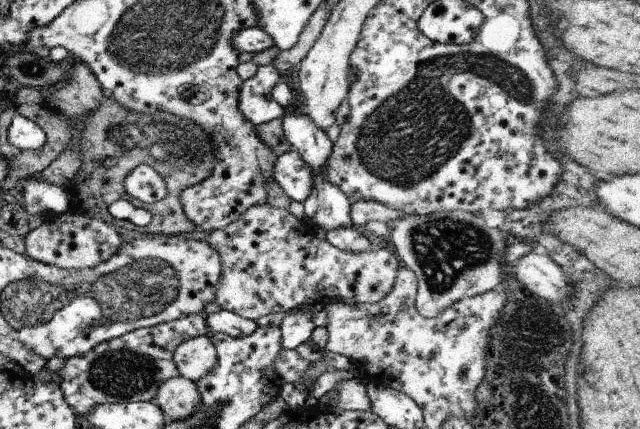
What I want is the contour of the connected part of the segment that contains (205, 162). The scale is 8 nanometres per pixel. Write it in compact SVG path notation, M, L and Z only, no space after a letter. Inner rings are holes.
M104 98L100 108L87 115L78 148L81 150L83 163L71 185L66 188L72 210L93 219L103 219L110 225L120 226L108 213L108 206L121 198L151 212L151 222L139 229L144 234L172 236L198 230L197 226L188 220L179 196L184 188L202 182L211 175L216 162L213 157L213 145L205 131L192 121L170 113L137 113L125 109L112 99ZM142 163L154 167L165 180L167 193L158 202L143 203L134 200L122 188L125 176Z

